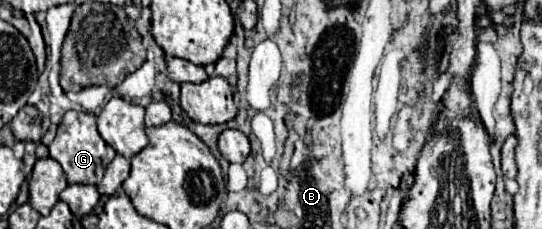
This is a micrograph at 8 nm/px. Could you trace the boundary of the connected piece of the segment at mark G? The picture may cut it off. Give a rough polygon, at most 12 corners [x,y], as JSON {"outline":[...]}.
{"outline":[[67,112],[49,146],[69,184],[103,180],[115,150],[95,114]]}

